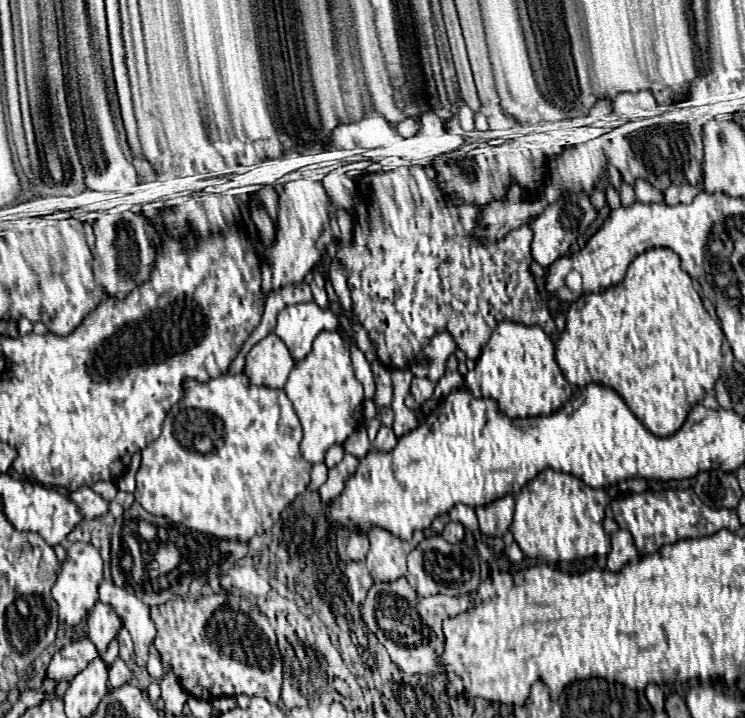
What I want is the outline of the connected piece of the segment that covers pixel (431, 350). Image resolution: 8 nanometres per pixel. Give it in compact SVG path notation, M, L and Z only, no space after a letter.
M437 333L427 347L419 353L417 361L409 366L415 377L427 377L437 383L445 373L445 363L451 353L455 353L457 345L449 333Z

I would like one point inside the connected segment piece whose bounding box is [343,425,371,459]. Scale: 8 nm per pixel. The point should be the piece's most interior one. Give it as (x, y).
(358, 444)

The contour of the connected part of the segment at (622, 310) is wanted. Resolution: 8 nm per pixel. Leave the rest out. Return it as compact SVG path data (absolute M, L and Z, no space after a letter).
M647 249L627 269L625 279L601 295L597 307L597 295L587 297L587 315L579 305L571 307L567 313L565 331L555 343L555 357L571 385L585 387L587 383L599 383L615 389L635 417L655 435L669 437L685 421L689 409L701 403L705 393L713 393L715 381L721 373L721 347L724 333L719 322L713 321L699 293L695 291L691 277L681 269L679 257L671 249Z

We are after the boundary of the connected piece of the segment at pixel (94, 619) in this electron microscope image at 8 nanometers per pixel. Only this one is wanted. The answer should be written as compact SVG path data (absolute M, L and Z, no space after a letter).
M97 601L87 617L87 637L101 655L107 651L107 645L113 641L119 629L121 629L121 619L117 617L117 613L109 605Z

